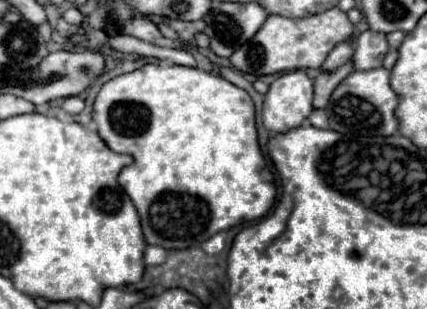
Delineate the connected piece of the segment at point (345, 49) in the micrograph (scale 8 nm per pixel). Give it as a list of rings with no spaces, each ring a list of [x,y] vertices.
[[[339,43],[339,45],[335,45],[335,49],[327,55],[327,59],[325,59],[325,63],[321,65],[321,69],[325,69],[325,71],[331,71],[331,69],[337,69],[339,65],[343,65],[343,63],[347,63],[351,57],[353,57],[353,45],[351,43]]]

